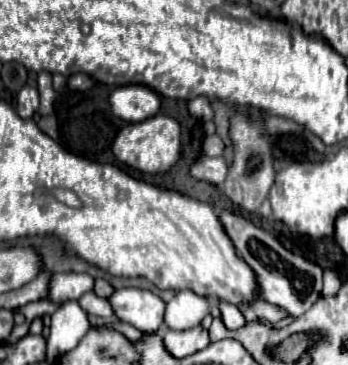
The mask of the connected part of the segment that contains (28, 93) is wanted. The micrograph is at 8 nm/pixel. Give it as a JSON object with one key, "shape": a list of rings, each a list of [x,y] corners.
{"shape":[[[22,87],[22,91],[18,93],[18,101],[16,101],[16,111],[22,119],[30,119],[36,111],[38,111],[38,103],[40,103],[40,97],[38,97],[38,89],[36,87]]]}

